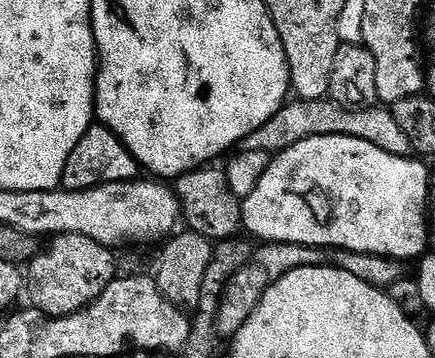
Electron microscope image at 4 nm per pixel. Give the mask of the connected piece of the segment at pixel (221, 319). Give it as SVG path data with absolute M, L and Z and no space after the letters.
M266 242L253 249L250 264L245 264L225 288L216 317L217 335L225 340L235 338L236 333L242 328L242 324L246 324L246 320L250 320L250 312L254 312L254 308L258 308L258 304L267 290L274 284L278 284L278 280L282 280L282 276L303 266L333 266L342 272L350 272L350 276L358 276L358 280L366 280L366 284L381 288L389 288L406 274L405 263L395 258L382 258L373 254L319 246Z

